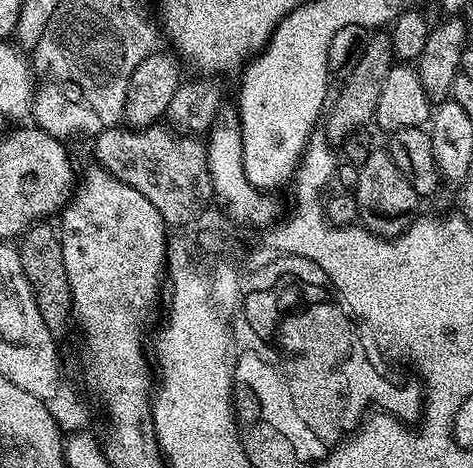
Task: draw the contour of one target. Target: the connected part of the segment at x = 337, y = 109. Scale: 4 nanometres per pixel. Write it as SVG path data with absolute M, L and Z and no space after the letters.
M389 33L370 34L359 65L355 65L351 74L344 76L342 83L345 84L342 85L337 100L335 100L335 95L327 114L324 116L323 127L325 123L325 128L323 128L323 134L330 144L340 145L344 143L348 135L369 125L365 123L372 124L374 122L373 110L375 105L379 105L379 93L383 90L387 73L393 66L395 66L395 56Z

